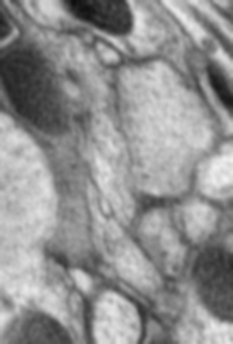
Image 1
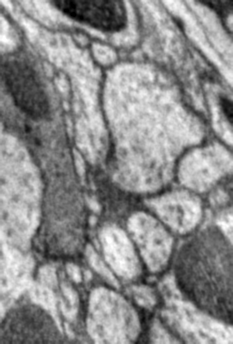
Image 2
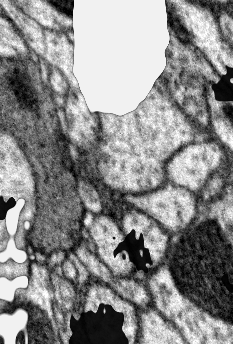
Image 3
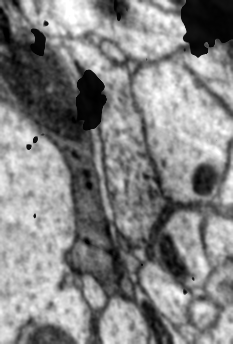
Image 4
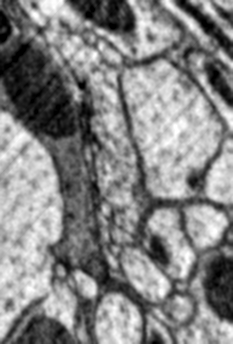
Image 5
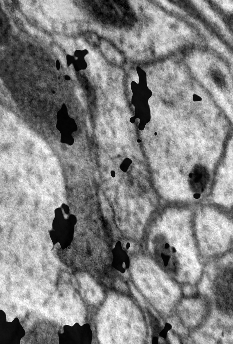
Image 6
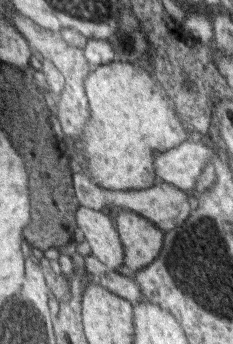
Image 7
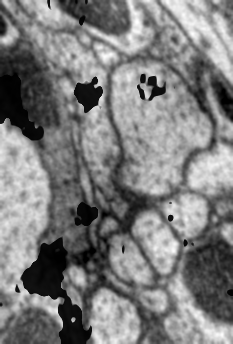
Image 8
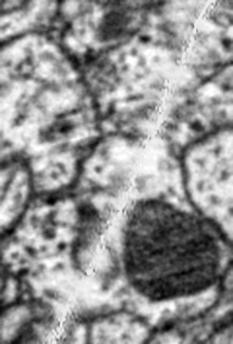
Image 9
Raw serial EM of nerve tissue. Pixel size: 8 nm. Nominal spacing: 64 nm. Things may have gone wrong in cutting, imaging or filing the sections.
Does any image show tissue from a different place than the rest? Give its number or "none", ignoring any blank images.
9

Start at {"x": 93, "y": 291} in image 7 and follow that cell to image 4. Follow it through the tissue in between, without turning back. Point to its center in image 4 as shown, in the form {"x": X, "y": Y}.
{"x": 123, "y": 331}

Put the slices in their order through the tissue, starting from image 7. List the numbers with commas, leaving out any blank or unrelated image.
7, 3, 2, 8, 1, 5, 6, 4

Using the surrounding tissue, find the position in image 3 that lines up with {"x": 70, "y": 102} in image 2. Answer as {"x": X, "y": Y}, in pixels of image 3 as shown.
{"x": 70, "y": 102}

